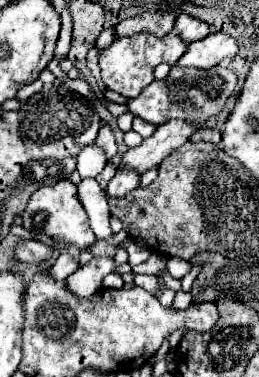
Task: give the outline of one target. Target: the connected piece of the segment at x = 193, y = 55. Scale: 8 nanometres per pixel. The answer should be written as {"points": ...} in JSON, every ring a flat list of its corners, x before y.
{"points":[[210,33,206,39,192,41,186,53,178,59,180,67,200,67,208,69,218,65,222,59,234,57,238,53,238,43,226,33]]}

